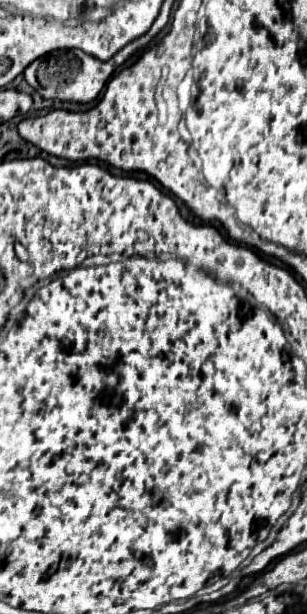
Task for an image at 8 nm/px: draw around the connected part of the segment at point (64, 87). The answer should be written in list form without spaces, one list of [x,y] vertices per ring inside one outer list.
[[[58,49],[48,55],[38,57],[24,69],[26,81],[38,91],[44,99],[60,99],[60,101],[78,101],[90,103],[98,97],[108,77],[118,67],[118,61],[112,57],[110,61],[100,61],[80,49]]]

